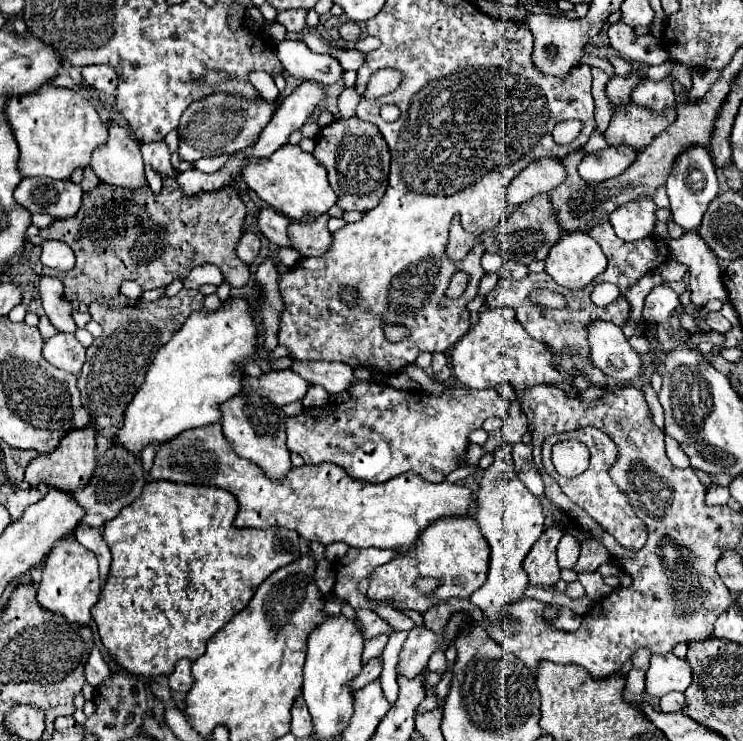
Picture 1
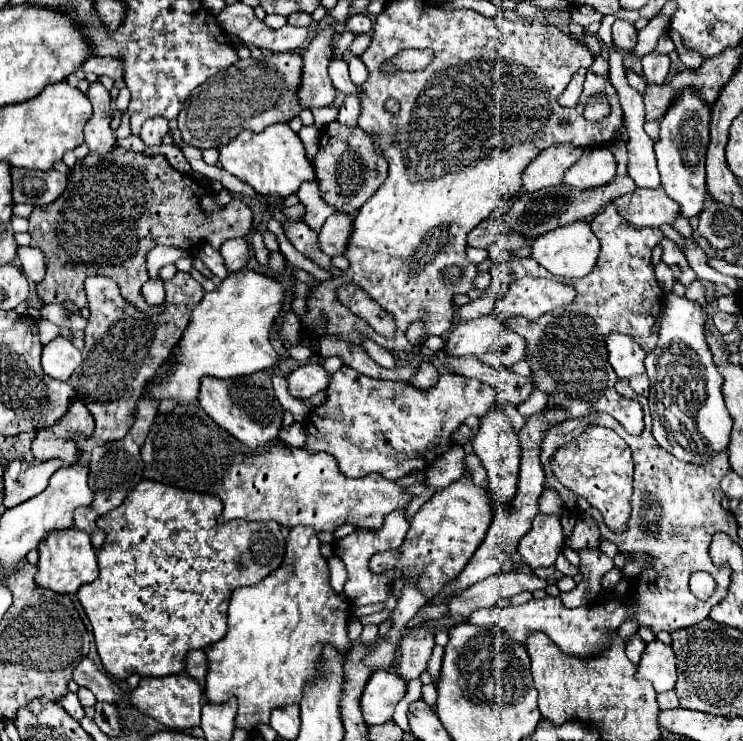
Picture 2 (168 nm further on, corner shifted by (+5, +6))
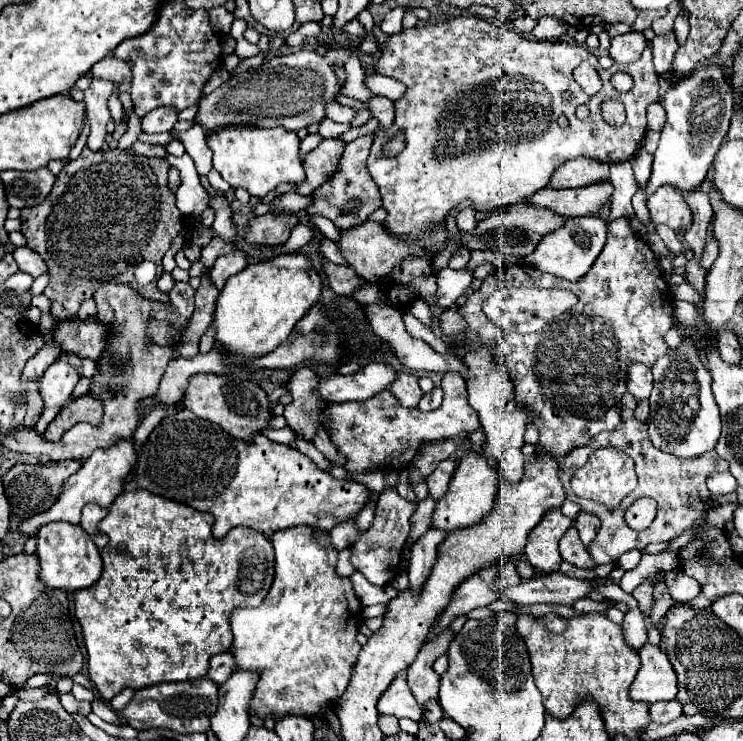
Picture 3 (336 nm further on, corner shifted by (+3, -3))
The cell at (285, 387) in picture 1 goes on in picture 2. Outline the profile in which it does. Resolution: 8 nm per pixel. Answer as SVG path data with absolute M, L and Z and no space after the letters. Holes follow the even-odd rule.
M310 362L310 364L304 364L304 366L298 366L290 376L288 376L288 392L294 396L294 398L310 398L312 394L316 394L318 390L324 390L330 382L330 376L326 374L326 370L316 364L316 362Z

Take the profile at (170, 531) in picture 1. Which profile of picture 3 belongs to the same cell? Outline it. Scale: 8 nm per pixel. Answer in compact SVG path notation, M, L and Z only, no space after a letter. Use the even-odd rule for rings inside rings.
M144 489L122 491L98 527L110 539L100 551L104 561L102 577L96 585L74 593L74 609L88 653L88 675L100 697L110 701L126 687L136 691L164 681L206 677L210 657L228 651L232 645L230 613L236 607L258 607L270 591L274 579L270 541L248 527L236 527L218 541L212 537L212 515Z

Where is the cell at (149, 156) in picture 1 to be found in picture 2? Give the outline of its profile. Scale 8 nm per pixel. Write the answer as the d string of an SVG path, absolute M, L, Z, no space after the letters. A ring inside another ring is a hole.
M150 118L144 122L140 138L146 146L160 146L162 138L168 134L168 120L164 118Z

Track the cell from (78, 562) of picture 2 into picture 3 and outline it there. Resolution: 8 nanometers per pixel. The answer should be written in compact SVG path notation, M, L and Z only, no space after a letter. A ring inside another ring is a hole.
M64 521L48 523L38 529L38 559L40 559L40 581L54 589L78 591L94 585L102 575L102 557L90 535L80 527Z

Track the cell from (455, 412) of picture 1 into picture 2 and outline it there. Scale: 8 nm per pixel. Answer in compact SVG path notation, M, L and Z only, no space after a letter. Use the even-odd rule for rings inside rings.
M342 366L328 384L328 398L322 406L312 408L308 412L306 424L304 424L304 450L310 454L316 452L328 452L332 454L340 470L348 478L362 478L372 472L382 474L388 480L400 480L408 474L426 470L426 466L446 450L450 450L450 438L452 432L468 418L478 416L482 418L488 414L496 404L500 402L498 394L494 394L494 388L478 382L474 378L464 378L458 374L442 374L438 384L430 390L418 390L408 382L390 382L390 380L376 380L370 376L364 376L348 366Z

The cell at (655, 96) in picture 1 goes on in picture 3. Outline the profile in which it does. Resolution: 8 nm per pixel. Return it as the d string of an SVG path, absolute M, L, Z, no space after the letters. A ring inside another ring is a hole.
M672 31L672 33L666 33L666 35L656 35L656 37L650 41L650 47L652 47L652 55L654 55L656 73L658 73L658 75L666 75L666 73L670 71L672 61L674 61L676 49L680 47L678 41L676 41L674 31Z

